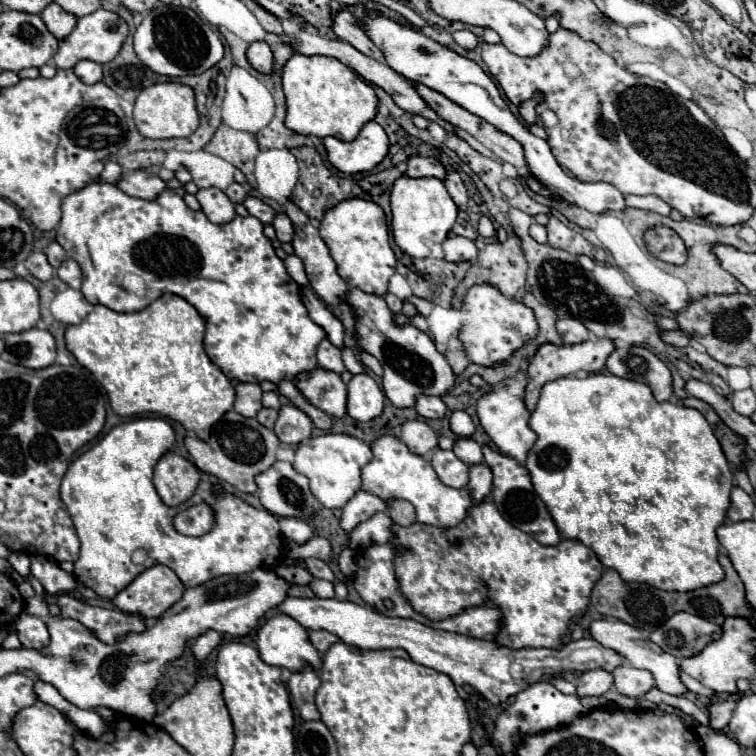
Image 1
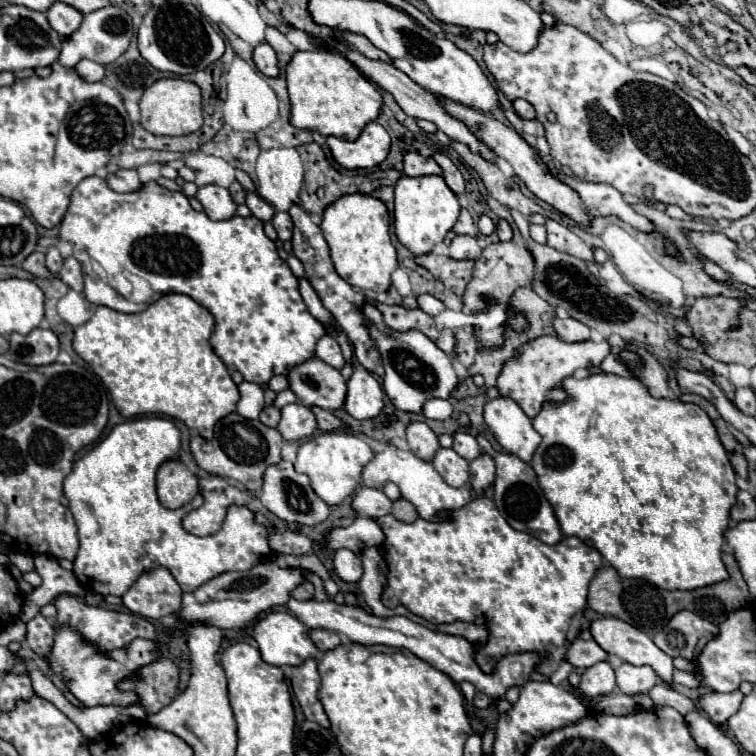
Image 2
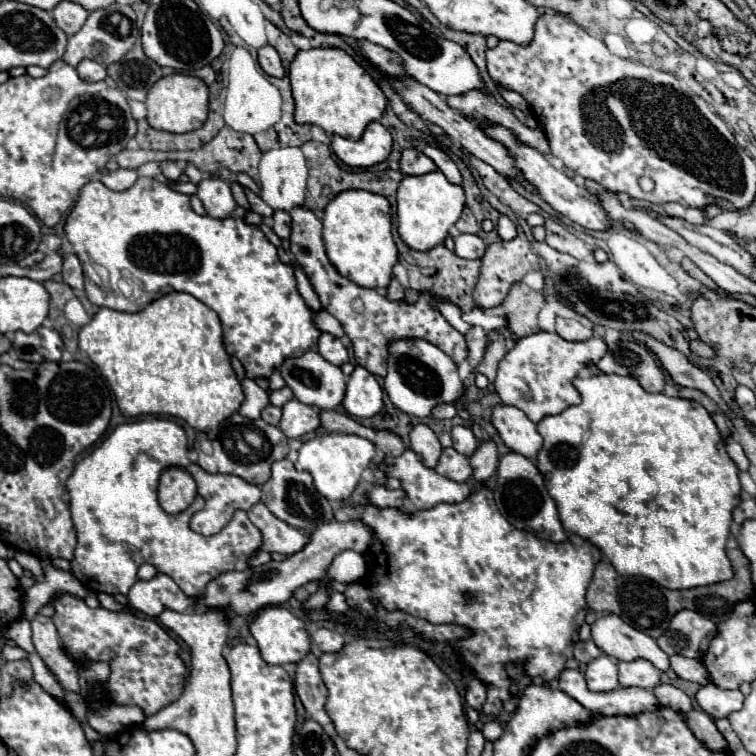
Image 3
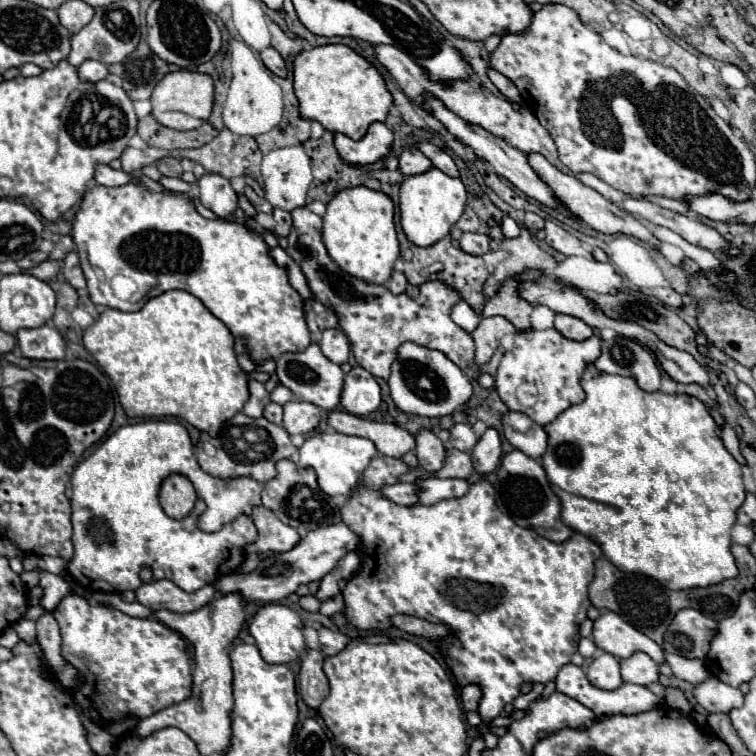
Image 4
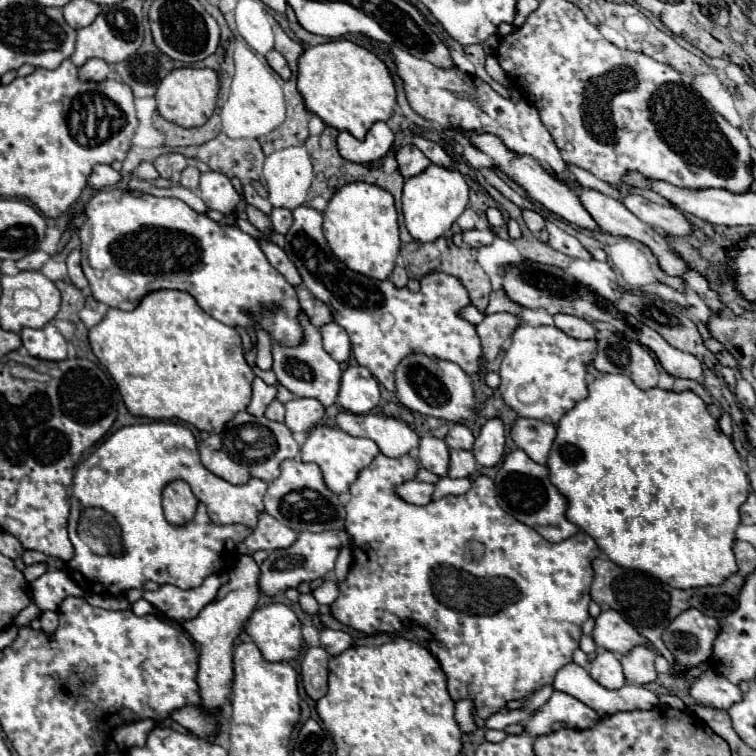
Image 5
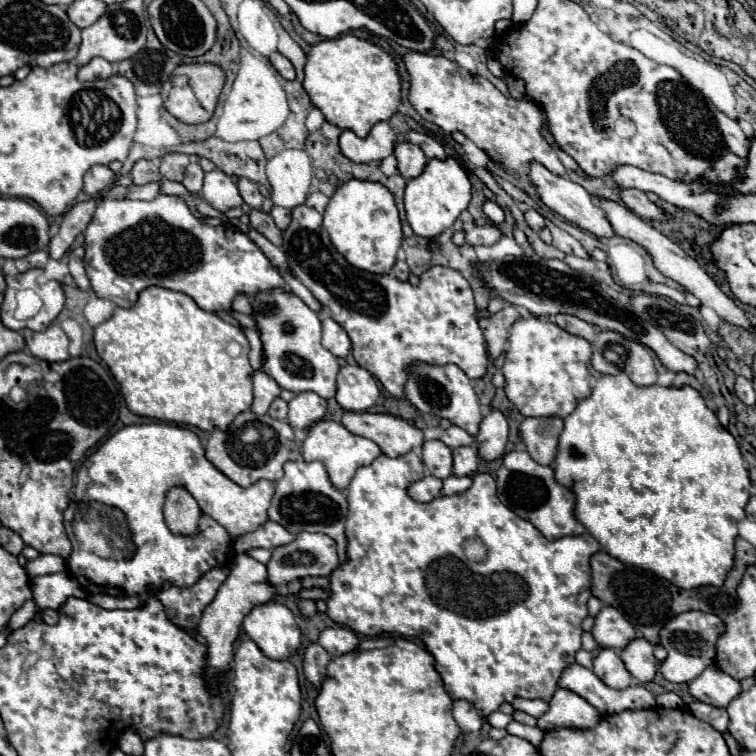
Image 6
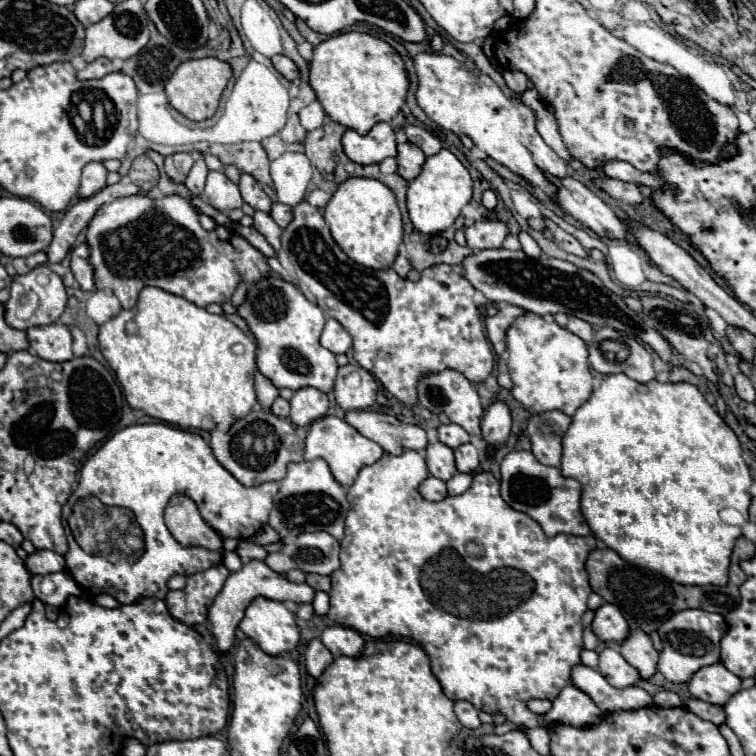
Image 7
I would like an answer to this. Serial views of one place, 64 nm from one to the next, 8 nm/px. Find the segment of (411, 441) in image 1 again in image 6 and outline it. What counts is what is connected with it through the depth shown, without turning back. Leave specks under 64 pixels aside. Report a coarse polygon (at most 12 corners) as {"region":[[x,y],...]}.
{"region":[[424,442],[422,462],[440,480],[452,474],[452,450]]}

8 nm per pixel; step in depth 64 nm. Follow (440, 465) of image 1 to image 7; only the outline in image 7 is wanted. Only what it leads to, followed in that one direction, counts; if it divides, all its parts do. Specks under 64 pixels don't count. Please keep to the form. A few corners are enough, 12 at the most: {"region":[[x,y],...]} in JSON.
{"region":[[468,442],[454,450],[458,472],[478,468],[478,450]]}

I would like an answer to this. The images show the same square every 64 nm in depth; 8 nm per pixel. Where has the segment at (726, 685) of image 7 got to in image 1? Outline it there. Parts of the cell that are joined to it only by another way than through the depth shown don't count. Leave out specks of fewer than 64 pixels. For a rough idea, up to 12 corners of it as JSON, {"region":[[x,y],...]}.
{"region":[[740,692],[708,706],[710,726],[714,730],[730,722]]}

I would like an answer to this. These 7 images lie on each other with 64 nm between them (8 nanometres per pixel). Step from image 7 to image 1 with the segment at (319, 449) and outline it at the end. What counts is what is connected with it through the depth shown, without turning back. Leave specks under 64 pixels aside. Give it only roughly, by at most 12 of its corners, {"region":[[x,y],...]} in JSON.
{"region":[[322,434],[294,468],[322,506],[342,508],[372,460],[366,442]]}

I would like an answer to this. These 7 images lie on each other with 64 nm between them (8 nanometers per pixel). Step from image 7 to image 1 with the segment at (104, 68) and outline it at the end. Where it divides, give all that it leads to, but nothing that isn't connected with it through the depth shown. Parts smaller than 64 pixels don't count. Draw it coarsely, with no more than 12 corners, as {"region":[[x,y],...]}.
{"region":[[80,60],[74,74],[86,84],[102,80],[102,66]]}

